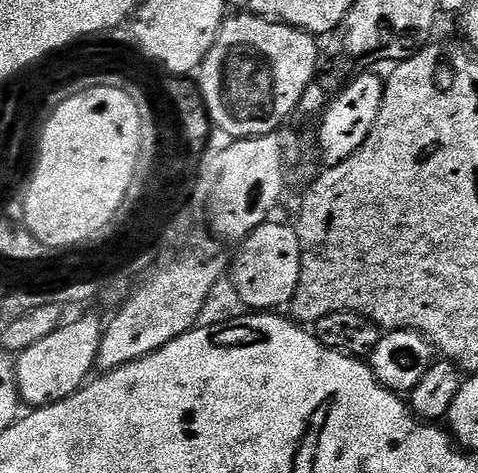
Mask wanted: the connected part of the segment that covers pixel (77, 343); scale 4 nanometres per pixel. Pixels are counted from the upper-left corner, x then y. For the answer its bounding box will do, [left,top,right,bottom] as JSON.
[16,316,103,408]

